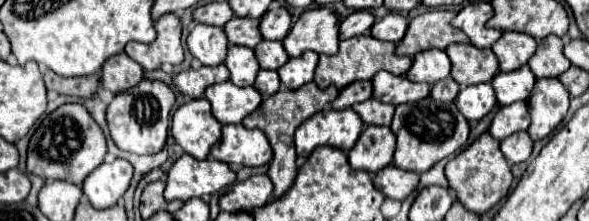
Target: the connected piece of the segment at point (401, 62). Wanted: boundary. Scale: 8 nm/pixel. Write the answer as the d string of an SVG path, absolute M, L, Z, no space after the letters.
M361 35L361 37L351 37L339 43L339 53L337 55L321 55L319 65L315 69L315 83L319 89L325 89L329 85L335 85L337 89L359 81L359 79L373 79L373 75L381 69L393 73L393 75L405 75L407 69L411 67L411 57L397 57L395 53L395 43L379 41L371 35Z

